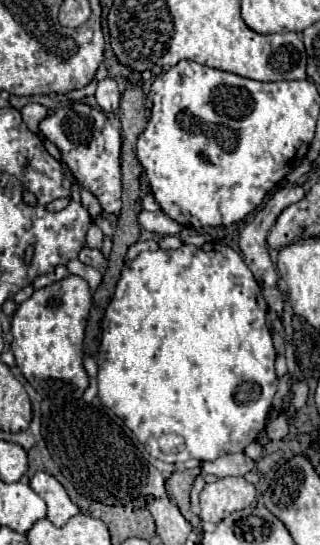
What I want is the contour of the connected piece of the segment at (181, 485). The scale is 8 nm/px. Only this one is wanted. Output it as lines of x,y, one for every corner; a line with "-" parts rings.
199,468
195,470
183,470
183,472
173,472
173,476
165,482
169,498
179,506
179,508
189,508
189,490
193,486
193,480
201,474

